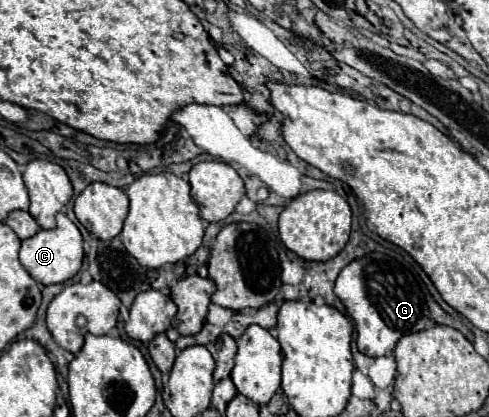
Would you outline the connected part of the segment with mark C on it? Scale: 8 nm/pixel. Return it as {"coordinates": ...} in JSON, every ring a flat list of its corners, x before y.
{"coordinates":[[58,213,56,215,56,229,52,229,52,231,40,229,34,237,22,241,20,263,42,285,64,283,64,281,72,279,82,267,82,261,84,261,84,247,82,245,84,245,84,241,82,241,80,229,64,213]]}

